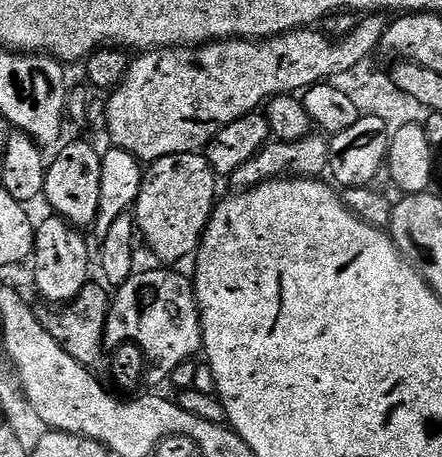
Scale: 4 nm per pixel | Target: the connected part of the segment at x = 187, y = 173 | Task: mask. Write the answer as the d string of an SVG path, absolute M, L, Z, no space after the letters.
M202 153L160 157L145 168L140 197L132 208L132 214L137 234L146 238L155 257L166 262L163 264L177 264L174 263L177 259L186 259L189 255L191 258L197 252L219 198L218 183L219 176L215 175L212 165Z

